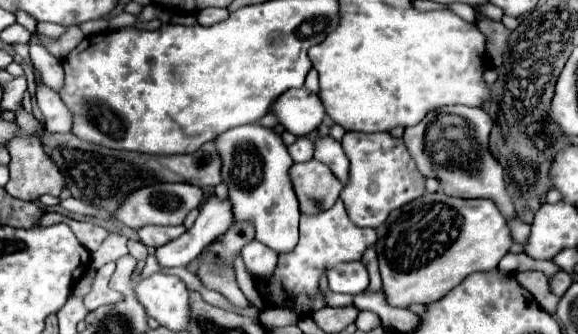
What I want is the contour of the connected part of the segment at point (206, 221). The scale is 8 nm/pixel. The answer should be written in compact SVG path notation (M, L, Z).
M217 196L209 198L201 210L199 218L195 220L193 228L181 234L177 240L167 242L165 246L159 246L155 250L155 258L159 266L163 268L185 268L195 258L201 256L201 252L221 234L229 230L233 224L231 218L231 204L229 200L219 200Z

